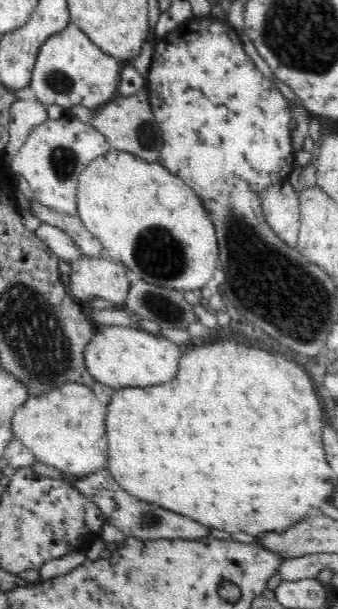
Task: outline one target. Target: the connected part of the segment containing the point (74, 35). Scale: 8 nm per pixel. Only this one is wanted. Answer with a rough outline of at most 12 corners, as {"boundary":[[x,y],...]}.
{"boundary":[[77,25],[41,45],[29,86],[44,106],[96,109],[119,61]]}

